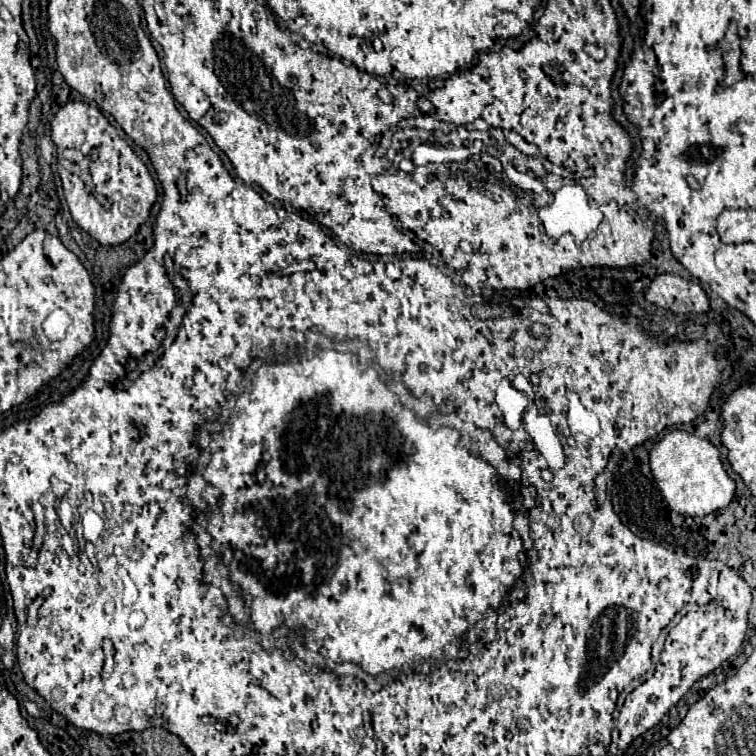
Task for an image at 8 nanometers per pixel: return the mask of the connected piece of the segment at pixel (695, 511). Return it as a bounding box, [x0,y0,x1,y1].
[649,430,735,516]

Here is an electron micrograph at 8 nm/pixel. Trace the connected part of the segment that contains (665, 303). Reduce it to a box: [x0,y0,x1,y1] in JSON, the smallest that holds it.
[643,274,709,314]

